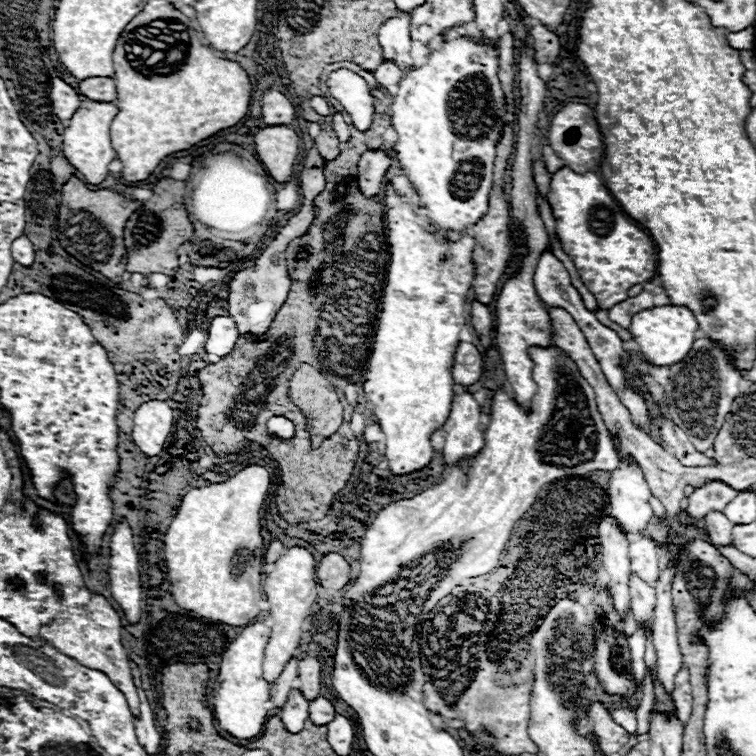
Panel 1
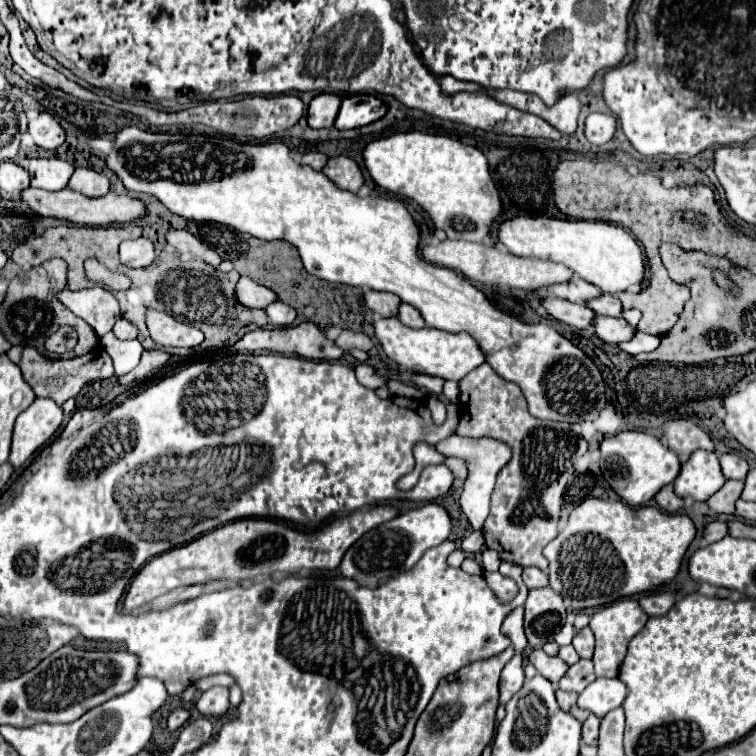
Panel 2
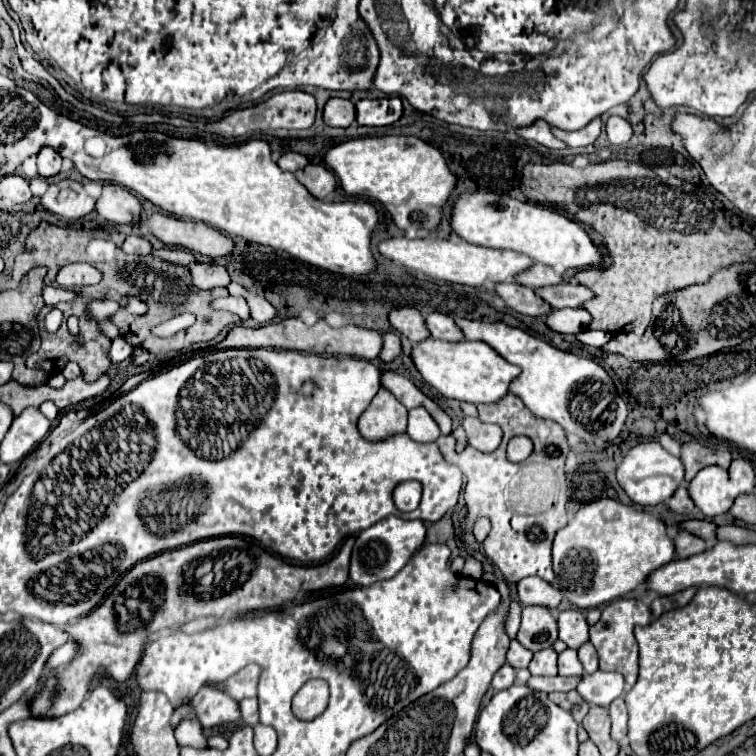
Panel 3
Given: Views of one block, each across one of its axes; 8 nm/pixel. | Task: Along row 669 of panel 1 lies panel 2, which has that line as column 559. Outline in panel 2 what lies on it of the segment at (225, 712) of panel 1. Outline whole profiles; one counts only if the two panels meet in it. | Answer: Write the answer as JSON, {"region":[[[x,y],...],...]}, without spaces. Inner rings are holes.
{"region":[[[518,216],[512,220],[504,220],[498,226],[496,234],[510,254],[560,262],[568,266],[576,276],[598,286],[606,294],[618,294],[638,288],[646,276],[642,246],[630,230],[610,222]]]}

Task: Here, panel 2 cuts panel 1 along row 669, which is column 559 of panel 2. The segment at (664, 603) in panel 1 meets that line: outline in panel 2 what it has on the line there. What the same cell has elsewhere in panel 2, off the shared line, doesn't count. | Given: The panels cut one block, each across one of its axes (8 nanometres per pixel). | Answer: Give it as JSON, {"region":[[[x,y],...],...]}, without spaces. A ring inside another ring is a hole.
{"region":[[[534,648],[528,654],[528,662],[532,662],[538,670],[538,674],[542,674],[544,678],[548,678],[552,684],[558,684],[558,680],[566,674],[568,664],[558,658],[558,656],[548,656],[542,648]]]}

